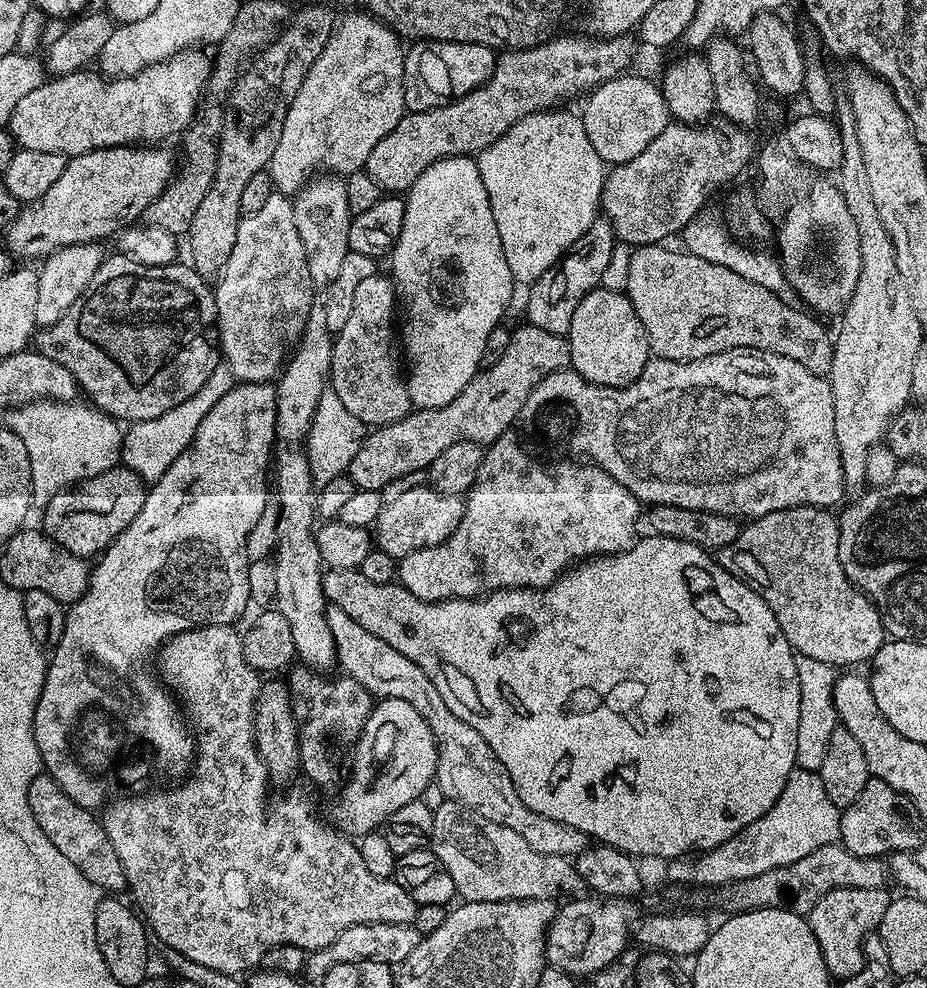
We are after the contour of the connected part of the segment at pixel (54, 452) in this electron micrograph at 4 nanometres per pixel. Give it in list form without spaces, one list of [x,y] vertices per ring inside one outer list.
[[[35,400],[7,413],[7,427],[22,438],[22,446],[26,446],[30,458],[33,505],[48,505],[55,496],[81,480],[89,480],[117,467],[122,443],[121,425],[105,412],[80,403]]]

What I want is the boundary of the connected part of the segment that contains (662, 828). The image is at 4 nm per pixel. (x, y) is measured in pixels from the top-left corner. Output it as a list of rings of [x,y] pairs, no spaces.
[[[648,534],[645,540],[644,537],[637,539],[636,543],[631,548],[627,548],[625,552],[617,552],[614,556],[598,556],[587,562],[577,563],[564,571],[549,588],[539,590],[499,588],[496,592],[489,592],[487,596],[477,596],[471,600],[439,600],[433,604],[410,594],[399,582],[390,584],[370,582],[368,579],[362,578],[359,570],[350,572],[328,570],[324,572],[324,599],[331,607],[346,610],[346,614],[350,614],[350,618],[354,618],[354,622],[358,622],[358,626],[363,626],[364,629],[370,630],[370,634],[382,638],[382,642],[386,642],[386,646],[394,646],[394,650],[398,650],[398,654],[406,654],[406,658],[410,658],[410,662],[414,662],[422,669],[426,678],[430,678],[430,682],[434,682],[438,694],[442,694],[446,706],[450,706],[450,710],[454,710],[454,714],[458,714],[458,718],[462,718],[462,722],[466,722],[466,726],[474,726],[474,730],[478,730],[478,734],[482,734],[482,738],[486,738],[486,746],[490,746],[490,750],[494,750],[498,762],[502,762],[502,766],[506,766],[506,770],[510,774],[510,782],[514,782],[514,790],[518,790],[518,798],[522,798],[522,802],[526,802],[526,806],[530,806],[530,810],[534,810],[546,818],[554,818],[554,822],[566,822],[566,826],[574,826],[574,830],[582,830],[593,841],[608,844],[619,852],[625,852],[627,856],[633,858],[657,856],[658,859],[664,860],[663,862],[671,862],[677,856],[687,856],[697,850],[711,852],[712,849],[722,846],[722,842],[734,838],[734,834],[738,834],[746,826],[750,826],[750,822],[758,822],[758,818],[762,818],[762,814],[766,814],[766,810],[770,810],[770,806],[774,806],[774,802],[778,800],[778,794],[782,794],[782,786],[786,786],[786,778],[790,778],[790,774],[796,768],[798,706],[800,705],[798,672],[795,669],[797,653],[792,651],[792,643],[788,641],[786,634],[782,634],[782,626],[778,626],[778,618],[774,618],[774,610],[770,610],[770,606],[764,601],[764,598],[758,595],[753,588],[746,586],[746,582],[742,582],[734,574],[726,571],[714,559],[713,553],[709,549],[698,546],[694,542],[682,542],[678,538]]]

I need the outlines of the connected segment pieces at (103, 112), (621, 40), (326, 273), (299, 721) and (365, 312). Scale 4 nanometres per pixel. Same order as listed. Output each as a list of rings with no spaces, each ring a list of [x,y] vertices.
[[[179,52],[133,76],[105,78],[95,71],[81,70],[45,79],[26,98],[18,98],[7,131],[20,148],[46,150],[66,158],[140,141],[164,142],[175,132],[183,133],[201,107],[210,60],[200,52]]]
[[[588,34],[584,35],[585,37],[559,36],[549,38],[534,48],[501,51],[496,58],[494,74],[481,88],[476,88],[446,106],[405,114],[398,126],[394,126],[394,130],[390,130],[390,134],[386,134],[386,138],[382,138],[382,142],[378,142],[374,150],[370,150],[366,165],[370,178],[374,178],[374,182],[378,182],[378,186],[385,193],[407,193],[408,189],[414,186],[414,182],[418,182],[418,174],[422,174],[426,166],[434,166],[434,162],[451,156],[472,156],[502,138],[502,134],[506,134],[506,130],[510,130],[510,126],[514,126],[522,118],[535,112],[555,109],[559,100],[572,100],[580,95],[583,97],[607,80],[625,75],[631,69],[628,67],[632,64],[632,55],[636,48],[638,49],[637,41],[631,35],[603,38],[593,38]]]
[[[320,174],[308,181],[292,200],[294,226],[302,238],[302,250],[306,250],[306,266],[310,269],[313,285],[327,286],[338,278],[342,261],[350,251],[350,226],[352,211],[346,203],[344,180],[336,174]]]
[[[296,666],[286,676],[296,729],[300,732],[300,767],[303,775],[308,775],[320,788],[341,783],[339,764],[346,760],[346,753],[362,734],[374,707],[372,693],[356,680],[346,674],[340,674],[337,680],[332,678],[331,675],[303,666]]]
[[[387,275],[366,278],[354,294],[354,310],[346,326],[332,341],[330,386],[342,398],[342,406],[366,426],[393,424],[413,411],[414,405],[405,373],[400,372],[402,352],[398,347],[398,316],[396,286]]]

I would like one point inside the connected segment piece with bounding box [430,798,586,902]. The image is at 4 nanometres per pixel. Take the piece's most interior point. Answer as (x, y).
(489, 863)

